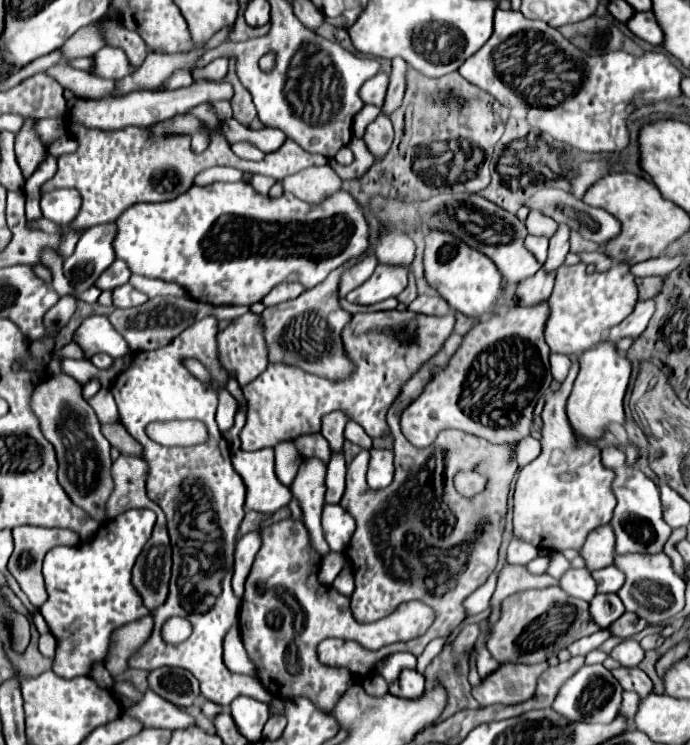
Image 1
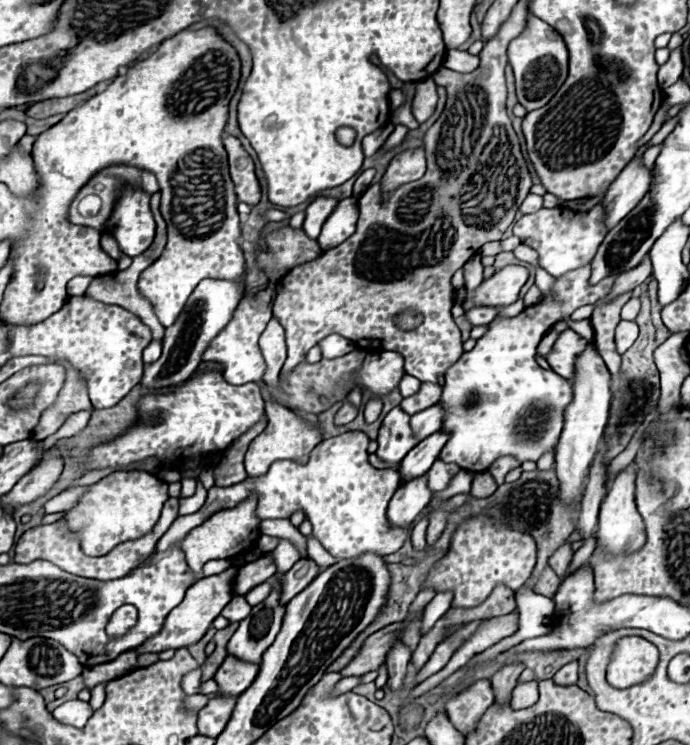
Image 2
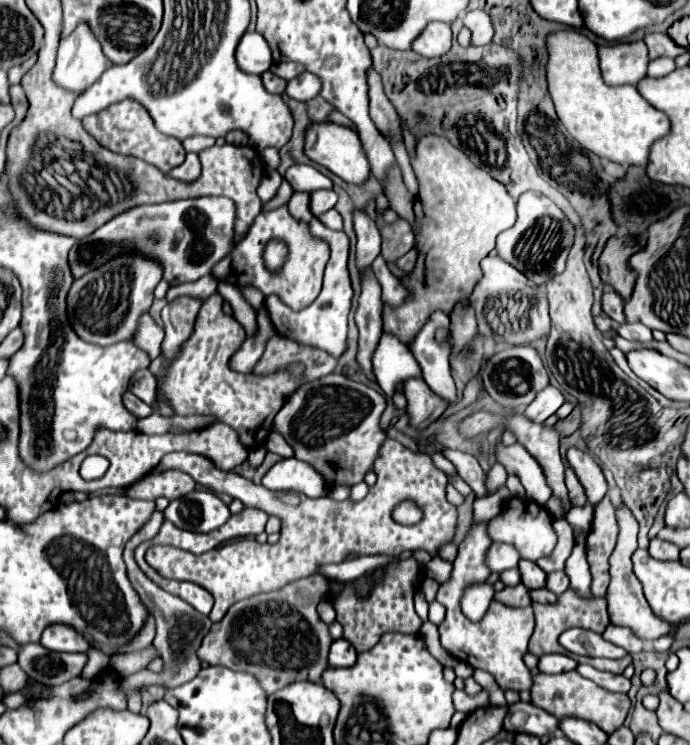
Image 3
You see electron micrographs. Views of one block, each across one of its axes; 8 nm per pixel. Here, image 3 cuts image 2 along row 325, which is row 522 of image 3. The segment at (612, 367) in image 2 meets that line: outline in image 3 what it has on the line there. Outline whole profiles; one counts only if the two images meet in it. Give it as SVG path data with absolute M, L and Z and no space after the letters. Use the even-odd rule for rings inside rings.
M604 496L598 504L594 504L594 520L590 526L590 534L586 540L586 554L592 572L592 594L606 598L608 590L608 558L618 540L618 520L616 510L608 496Z

